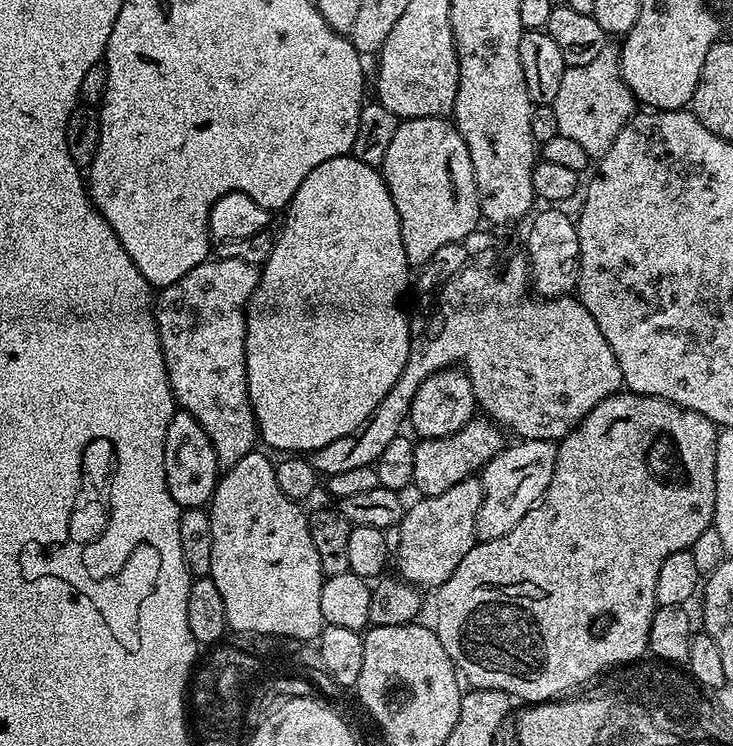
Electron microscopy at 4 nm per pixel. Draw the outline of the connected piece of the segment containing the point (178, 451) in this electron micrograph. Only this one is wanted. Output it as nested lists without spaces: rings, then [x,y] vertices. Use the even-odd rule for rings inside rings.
[[[183,410],[175,412],[168,423],[164,465],[170,498],[174,498],[179,508],[204,508],[211,501],[222,469],[206,430],[202,430],[198,420]]]

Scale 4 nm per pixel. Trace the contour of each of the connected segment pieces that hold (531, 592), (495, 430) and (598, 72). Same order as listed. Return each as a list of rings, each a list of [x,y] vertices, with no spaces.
[[[621,390],[598,402],[598,406],[594,406],[594,410],[590,410],[590,414],[582,418],[580,425],[556,444],[554,474],[543,500],[529,510],[526,518],[522,518],[522,522],[518,522],[518,526],[514,526],[510,534],[477,542],[470,554],[466,554],[466,558],[458,562],[454,574],[450,574],[450,578],[446,578],[446,582],[435,589],[434,631],[446,654],[450,654],[459,675],[467,683],[469,680],[472,688],[502,690],[517,701],[528,700],[524,702],[543,704],[565,694],[572,694],[581,685],[586,674],[597,673],[603,664],[631,664],[639,661],[648,652],[650,622],[658,607],[654,586],[658,586],[658,570],[662,570],[662,562],[666,562],[670,554],[689,551],[692,544],[698,542],[699,536],[712,527],[716,497],[717,435],[717,425],[710,418],[662,398]]]
[[[473,418],[454,434],[421,439],[414,450],[414,488],[420,491],[421,497],[433,496],[442,494],[442,490],[450,490],[450,486],[458,486],[458,482],[475,477],[484,464],[506,446],[503,435],[505,433],[495,420]]]
[[[609,46],[590,62],[590,66],[565,67],[558,98],[550,106],[557,119],[559,135],[579,142],[589,158],[599,158],[614,146],[614,138],[638,111],[638,101],[620,76],[620,53]]]

